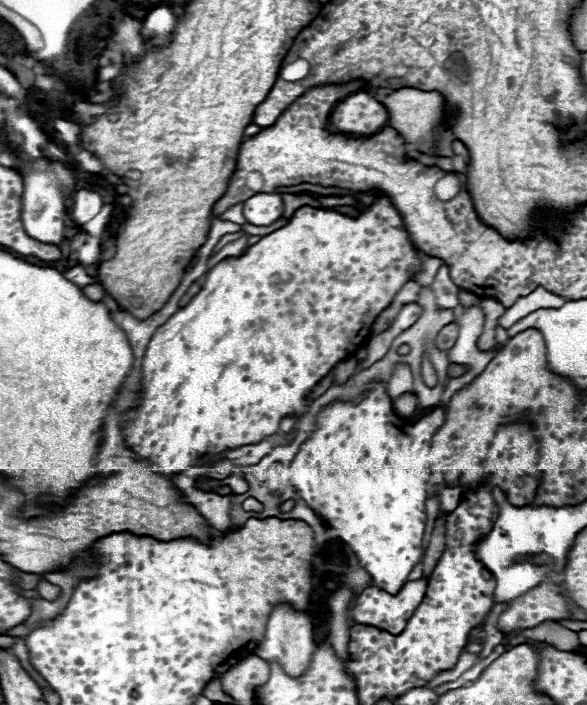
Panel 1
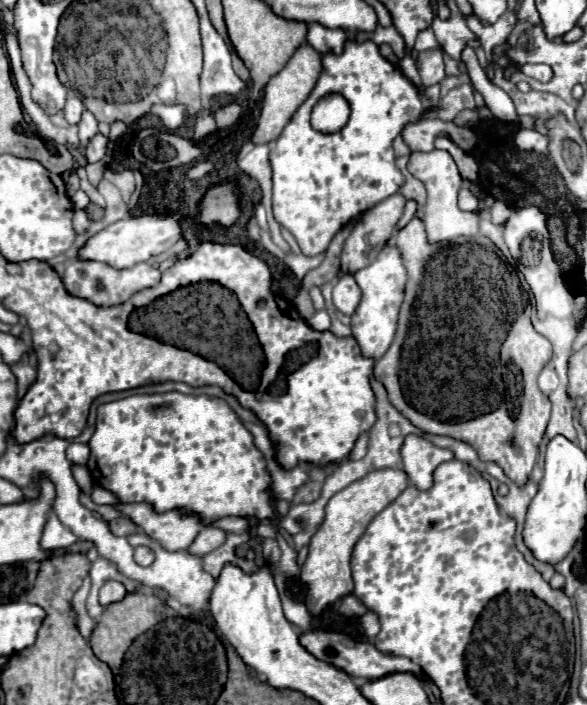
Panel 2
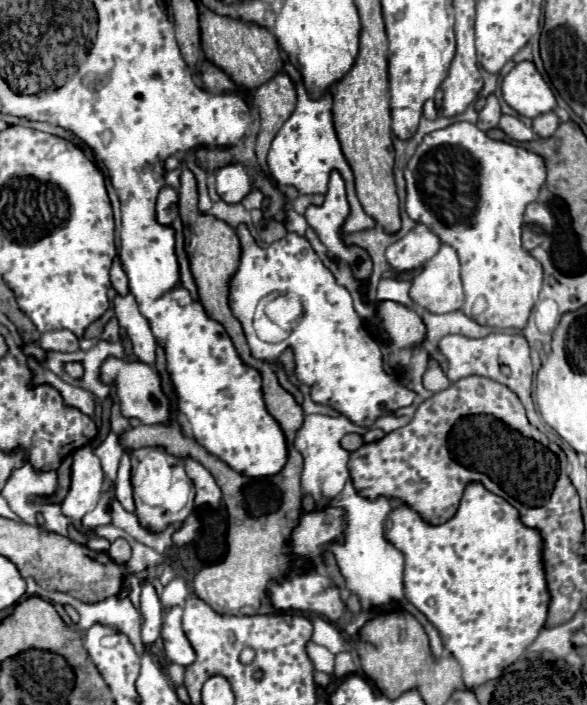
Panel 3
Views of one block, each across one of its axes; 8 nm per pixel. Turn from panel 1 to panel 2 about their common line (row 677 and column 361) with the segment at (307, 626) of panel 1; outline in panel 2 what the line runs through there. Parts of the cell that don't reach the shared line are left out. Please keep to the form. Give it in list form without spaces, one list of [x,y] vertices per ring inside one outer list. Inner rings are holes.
[[[344,274],[338,280],[338,284],[334,286],[334,292],[332,292],[332,300],[334,300],[336,310],[340,310],[346,316],[352,316],[354,310],[358,308],[358,304],[360,304],[360,298],[362,298],[362,290],[356,284],[354,276]]]

